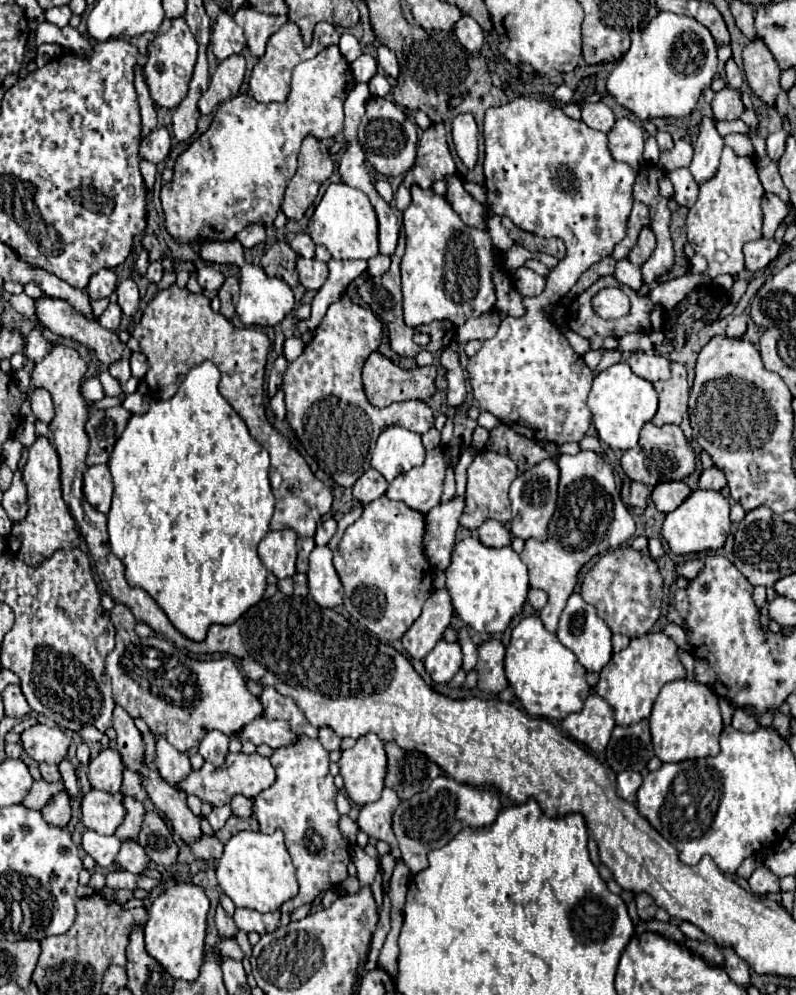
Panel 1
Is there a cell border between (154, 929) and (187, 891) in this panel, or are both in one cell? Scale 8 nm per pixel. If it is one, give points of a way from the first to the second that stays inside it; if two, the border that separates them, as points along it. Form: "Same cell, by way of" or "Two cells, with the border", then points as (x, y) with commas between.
Same cell, by way of (171, 914), (179, 900)

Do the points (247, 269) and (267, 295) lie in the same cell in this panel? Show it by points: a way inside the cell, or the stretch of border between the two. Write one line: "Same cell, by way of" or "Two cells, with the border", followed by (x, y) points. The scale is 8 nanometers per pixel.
Same cell, by way of (255, 283)

